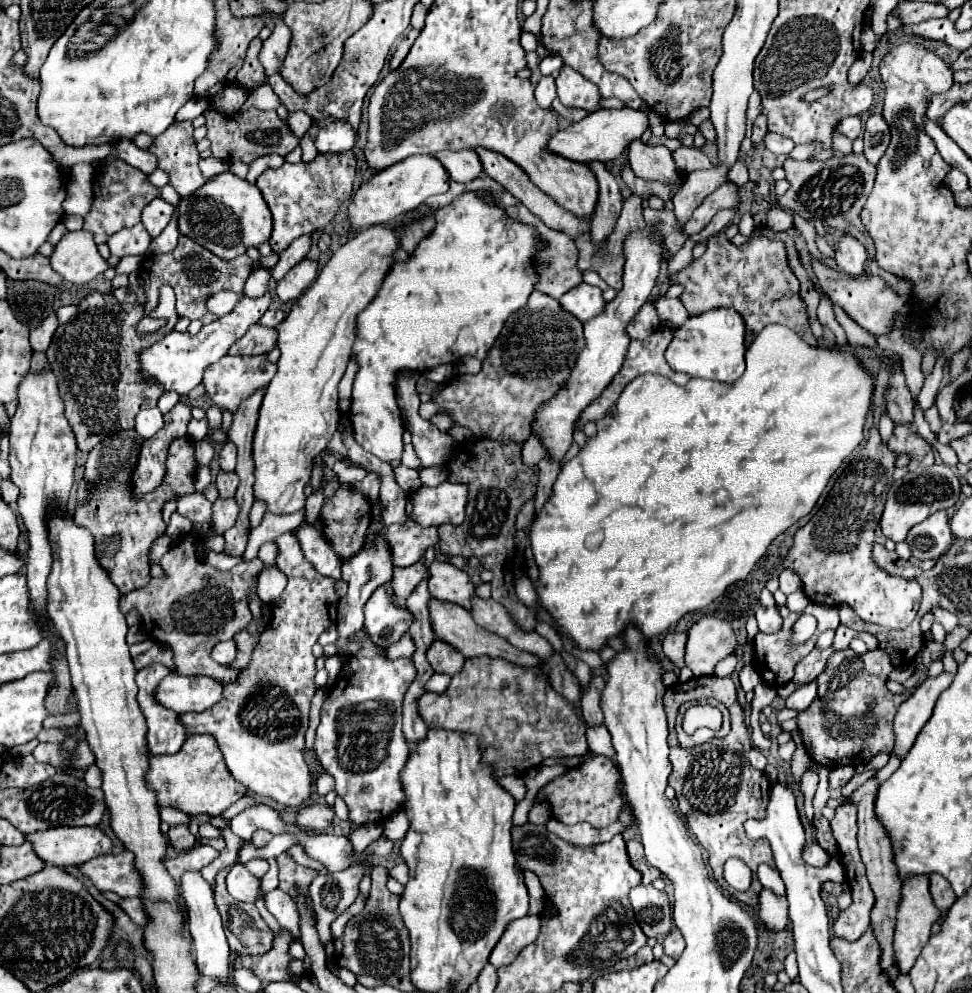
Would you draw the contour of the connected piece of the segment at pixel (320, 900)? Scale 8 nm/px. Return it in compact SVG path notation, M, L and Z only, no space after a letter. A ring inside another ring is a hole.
M364 864L350 866L342 872L320 874L310 884L310 896L318 916L316 929L320 942L325 945L330 940L330 924L340 916L358 896L358 884L364 876Z

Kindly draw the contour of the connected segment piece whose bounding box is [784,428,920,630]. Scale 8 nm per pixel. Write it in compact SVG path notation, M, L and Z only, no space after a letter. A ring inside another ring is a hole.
M870 430L864 446L838 472L838 478L820 506L820 510L802 526L784 560L784 568L794 570L804 584L804 592L812 602L826 606L848 604L862 620L902 630L918 612L920 584L886 574L872 560L874 530L886 504L886 494L892 486L896 454L882 442L878 430Z

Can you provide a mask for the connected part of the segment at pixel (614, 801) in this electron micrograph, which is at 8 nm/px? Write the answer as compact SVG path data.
M594 756L588 762L570 768L566 774L554 778L540 790L538 800L546 800L550 804L552 818L564 824L588 822L598 830L616 822L620 818L622 808L626 806L626 796L620 788L620 770L606 756Z

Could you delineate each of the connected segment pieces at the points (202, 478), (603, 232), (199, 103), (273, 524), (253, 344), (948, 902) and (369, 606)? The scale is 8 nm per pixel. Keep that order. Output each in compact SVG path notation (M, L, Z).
M201 466L196 471L195 489L196 492L202 493L203 490L211 483L211 474L208 466Z
M592 162L590 170L596 174L598 184L600 184L600 200L598 200L598 208L594 212L592 228L590 228L592 242L596 246L600 246L600 242L604 242L614 232L614 226L620 216L624 200L620 196L614 176L606 170L606 166L602 162Z
M192 97L182 108L180 108L175 116L174 122L192 121L199 115L203 114L204 110L209 107L206 99Z
M304 510L300 512L294 512L290 516L272 516L272 514L264 514L264 520L258 528L252 528L250 532L250 540L248 540L248 548L242 556L244 562L256 558L258 554L258 548L264 544L264 542L270 542L270 540L276 540L278 536L282 536L284 532L292 532L296 526L300 526L304 522Z
M250 326L250 330L230 346L230 356L252 356L252 354L268 354L276 346L276 330L266 326Z
M940 874L930 876L930 894L936 908L942 912L948 910L956 902L956 894L954 890L950 890L950 882L946 882L946 878L942 878Z
M388 584L380 586L364 606L364 630L368 638L380 646L390 646L408 632L412 616L406 608L394 606L390 602L392 588Z

